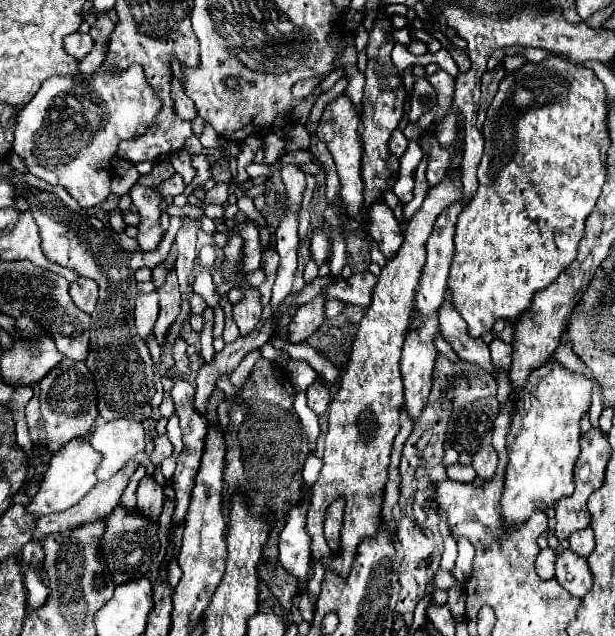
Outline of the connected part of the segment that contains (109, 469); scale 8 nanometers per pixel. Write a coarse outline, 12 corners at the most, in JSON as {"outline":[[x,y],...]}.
{"outline":[[111,420],[89,444],[103,454],[97,478],[109,480],[143,452],[135,420]]}

